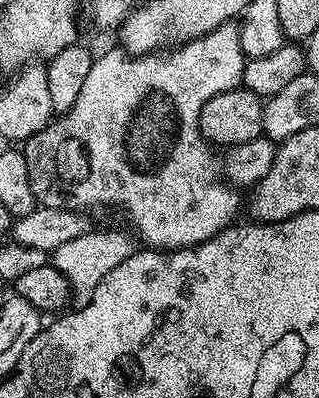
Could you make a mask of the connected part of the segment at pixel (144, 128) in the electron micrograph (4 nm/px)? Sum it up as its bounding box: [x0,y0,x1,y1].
[24,22,248,249]

